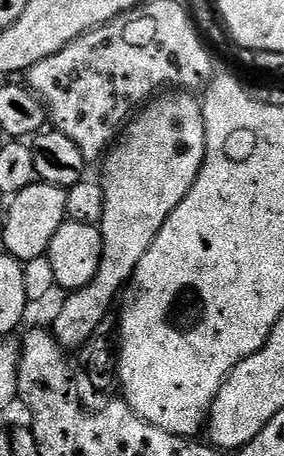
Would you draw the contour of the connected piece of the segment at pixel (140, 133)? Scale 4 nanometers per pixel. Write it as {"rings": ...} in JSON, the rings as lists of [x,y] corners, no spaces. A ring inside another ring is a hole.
{"rings":[[[173,90],[168,94],[158,95],[150,99],[121,129],[121,135],[113,142],[100,165],[99,183],[103,186],[103,218],[101,229],[101,261],[95,278],[86,288],[68,293],[53,320],[51,331],[62,348],[80,350],[98,331],[102,324],[110,319],[109,311],[121,292],[125,283],[134,279],[143,254],[155,242],[159,230],[163,230],[163,222],[171,218],[175,206],[187,198],[195,178],[205,161],[205,123],[203,122],[202,101],[197,100],[192,91]]]}

